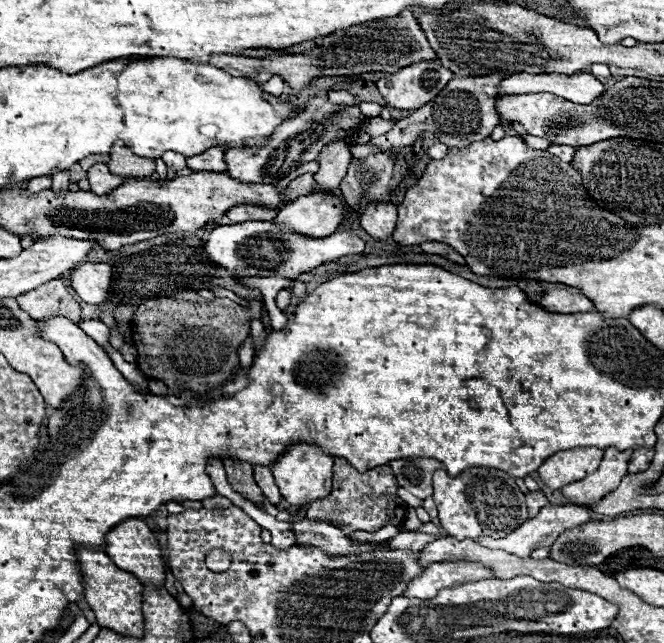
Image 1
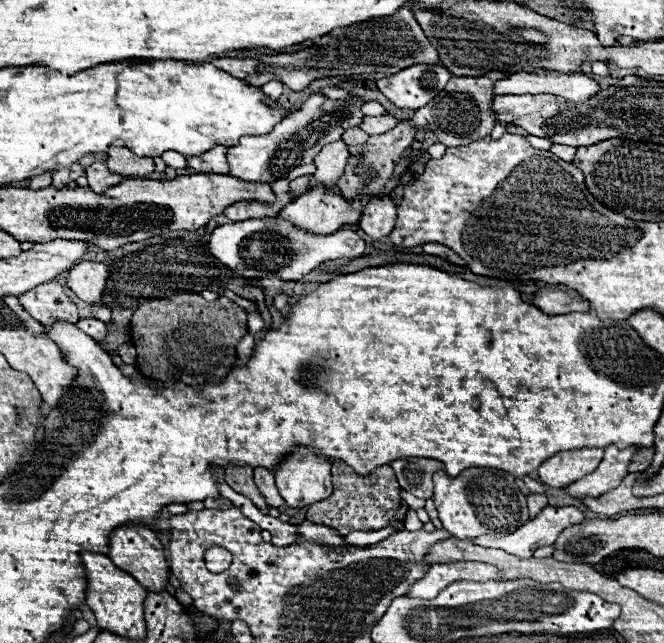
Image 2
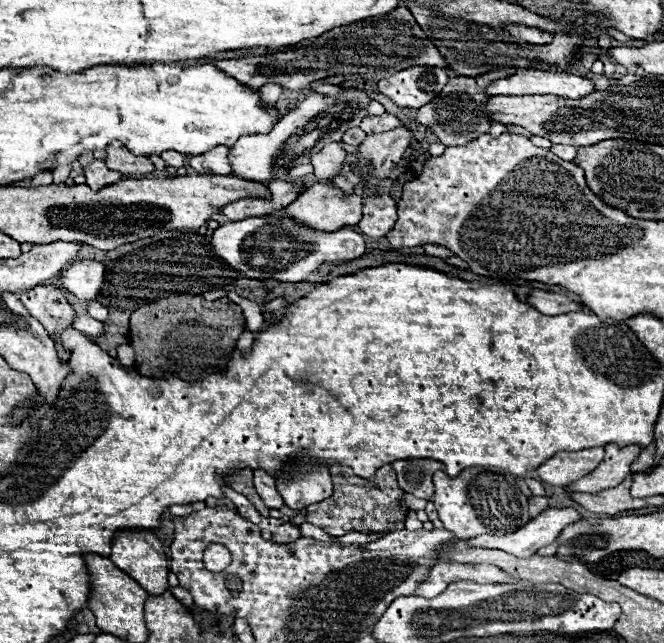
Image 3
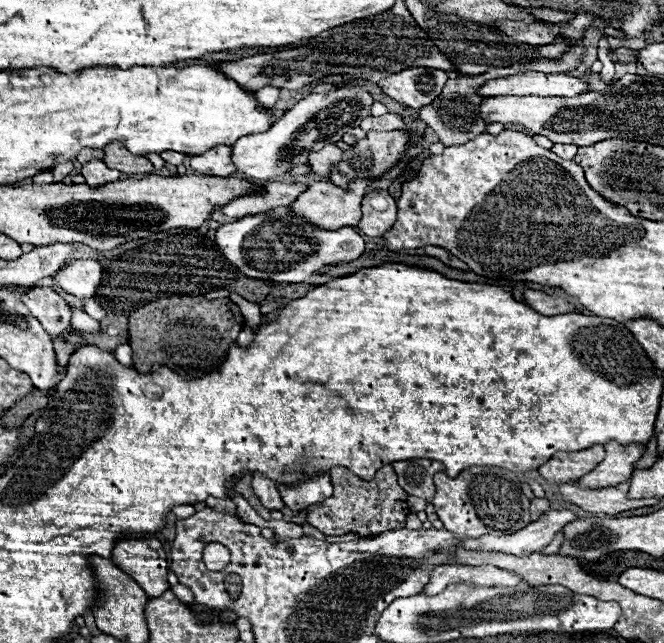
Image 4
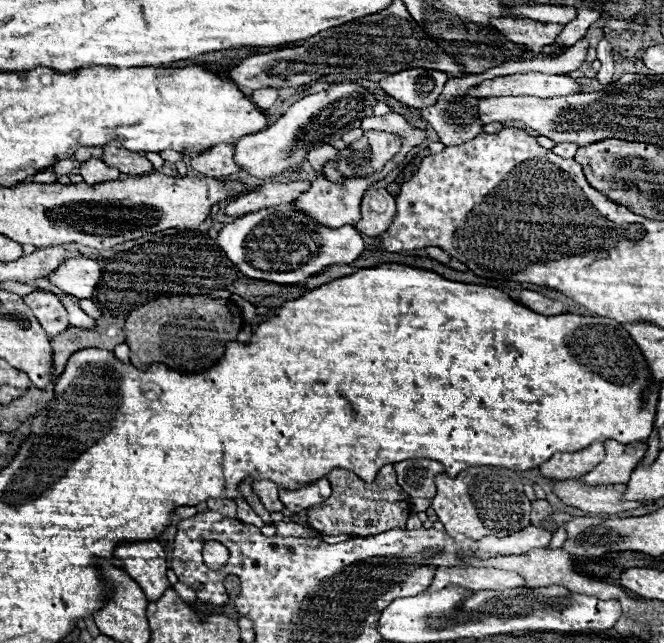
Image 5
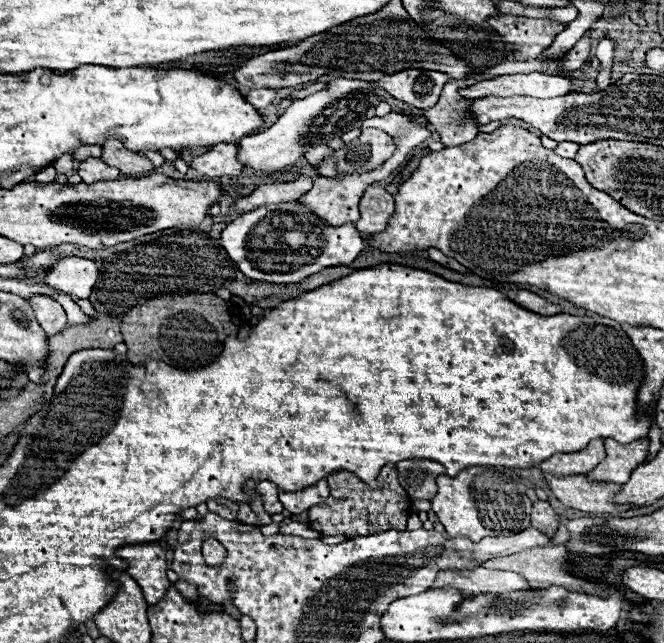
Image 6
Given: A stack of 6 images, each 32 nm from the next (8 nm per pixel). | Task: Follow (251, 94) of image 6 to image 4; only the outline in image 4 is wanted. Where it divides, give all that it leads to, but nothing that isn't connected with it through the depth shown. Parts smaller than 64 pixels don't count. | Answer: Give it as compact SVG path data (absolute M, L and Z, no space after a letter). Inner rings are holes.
M266 86L266 88L262 88L262 90L258 90L258 92L254 92L254 96L256 96L256 100L258 100L258 104L260 106L264 106L264 108L272 108L274 104L276 104L276 100L278 100L278 94L280 94L280 90L278 88L270 88L270 86Z

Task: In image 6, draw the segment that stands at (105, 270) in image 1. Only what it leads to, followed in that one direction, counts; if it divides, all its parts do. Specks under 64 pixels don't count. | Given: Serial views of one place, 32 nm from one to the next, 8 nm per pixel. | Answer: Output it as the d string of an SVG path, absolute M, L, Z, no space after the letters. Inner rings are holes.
M64 256L56 264L52 264L46 274L34 280L42 280L48 286L54 286L66 294L72 292L78 298L88 298L98 280L98 268L88 258Z

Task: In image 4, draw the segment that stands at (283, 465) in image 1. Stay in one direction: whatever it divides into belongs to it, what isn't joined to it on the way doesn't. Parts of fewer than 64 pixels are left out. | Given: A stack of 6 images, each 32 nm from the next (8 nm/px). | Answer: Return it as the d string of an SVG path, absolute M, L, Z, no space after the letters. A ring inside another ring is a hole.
M328 474L310 478L306 482L298 482L294 488L278 486L278 490L280 490L282 502L294 512L306 510L308 506L318 504L318 502L322 502L322 500L332 496L332 484L330 484L330 476Z

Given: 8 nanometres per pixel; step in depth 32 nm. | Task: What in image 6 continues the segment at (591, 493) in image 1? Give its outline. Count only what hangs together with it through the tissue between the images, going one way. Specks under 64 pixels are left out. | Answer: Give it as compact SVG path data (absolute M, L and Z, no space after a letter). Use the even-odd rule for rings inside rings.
M640 438L624 446L614 440L606 440L604 446L606 446L606 458L592 472L588 472L590 480L624 484L628 482L632 470L640 466L648 456L648 438Z

